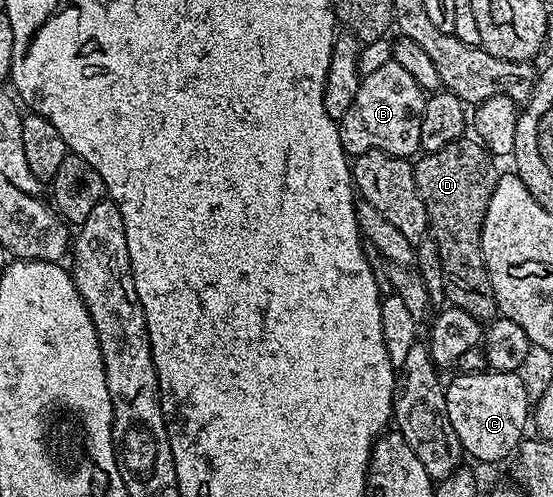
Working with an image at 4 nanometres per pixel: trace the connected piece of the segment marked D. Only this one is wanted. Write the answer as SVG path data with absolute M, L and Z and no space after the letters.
M461 138L455 140L442 150L425 153L413 163L415 188L426 206L430 237L438 246L441 256L442 270L451 286L445 287L444 298L451 307L466 310L476 320L491 322L497 319L496 295L490 282L490 274L486 270L486 262L482 254L482 222L485 221L486 207L493 197L494 188L500 177L497 161L486 148L475 139Z

